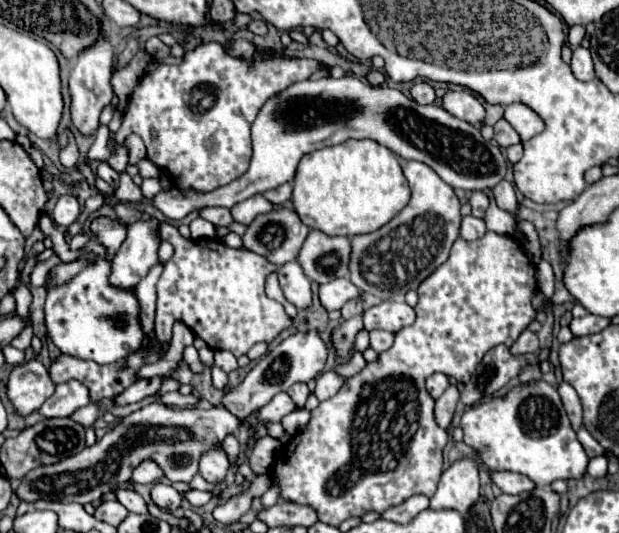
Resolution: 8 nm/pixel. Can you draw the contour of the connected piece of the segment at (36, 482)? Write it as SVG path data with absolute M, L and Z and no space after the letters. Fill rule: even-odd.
M150 403L150 405L144 405L142 409L130 413L128 417L122 417L96 445L86 447L84 451L80 451L72 457L66 457L64 461L58 461L52 465L40 465L40 467L32 469L30 473L26 473L20 479L20 485L16 489L16 497L20 501L30 503L30 505L40 501L40 499L58 501L58 503L80 503L80 505L94 503L94 501L100 501L108 491L116 489L120 483L130 481L132 471L142 461L148 461L148 459L156 461L158 467L164 471L164 477L170 479L172 483L176 483L176 481L188 483L198 473L198 459L200 459L200 453L204 453L204 445L208 445L208 437L216 437L216 441L222 443L224 437L228 433L234 433L236 429L238 429L238 419L230 411L220 409L220 407L212 407L212 409L204 411L198 407L194 407L194 409L170 409L162 403Z

